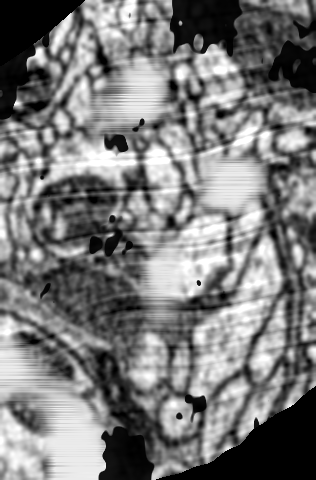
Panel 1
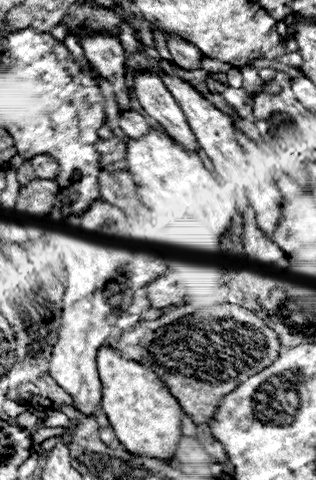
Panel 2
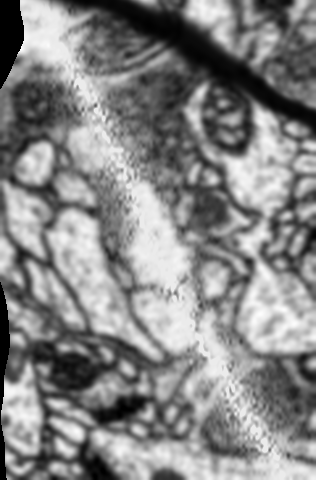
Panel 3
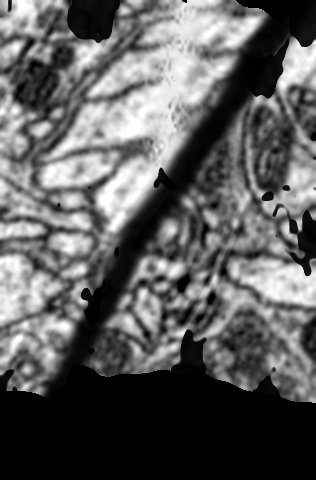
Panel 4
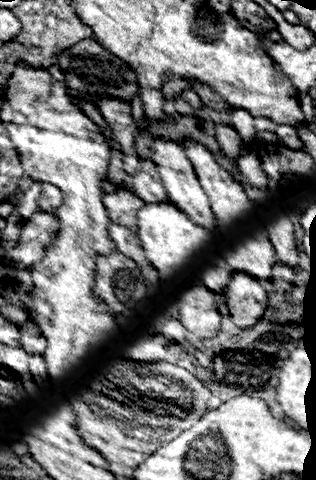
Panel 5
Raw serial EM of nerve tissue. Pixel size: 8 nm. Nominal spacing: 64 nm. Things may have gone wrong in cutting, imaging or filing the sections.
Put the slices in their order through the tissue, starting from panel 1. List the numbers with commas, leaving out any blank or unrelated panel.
1, 4, 3, 5, 2

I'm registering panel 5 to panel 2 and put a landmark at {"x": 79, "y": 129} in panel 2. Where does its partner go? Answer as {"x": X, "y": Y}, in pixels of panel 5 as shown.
{"x": 84, "y": 169}

